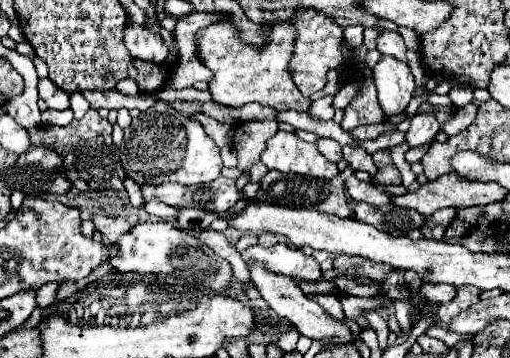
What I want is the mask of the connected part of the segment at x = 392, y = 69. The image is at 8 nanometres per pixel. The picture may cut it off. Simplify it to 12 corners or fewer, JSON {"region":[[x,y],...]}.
{"region":[[380,55],[372,71],[386,117],[402,113],[414,91],[408,63]]}

